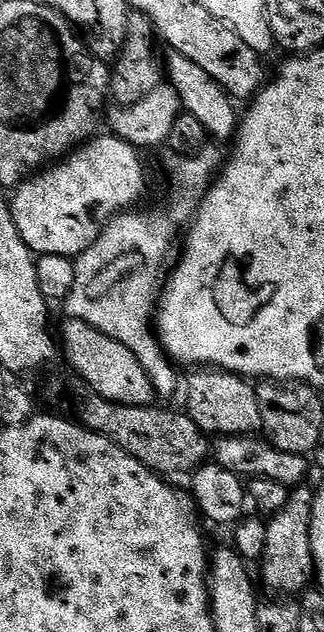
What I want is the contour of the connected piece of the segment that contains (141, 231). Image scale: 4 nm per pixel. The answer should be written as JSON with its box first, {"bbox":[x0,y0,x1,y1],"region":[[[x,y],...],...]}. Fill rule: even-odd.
{"bbox":[64,143,224,398],"region":[[[206,143],[196,155],[173,158],[170,181],[174,186],[166,197],[166,205],[146,209],[143,213],[123,211],[101,226],[96,243],[92,243],[92,247],[84,250],[74,261],[76,283],[72,283],[72,291],[64,302],[70,317],[96,327],[96,331],[104,331],[104,335],[116,339],[116,343],[124,343],[124,347],[128,347],[128,351],[140,359],[159,398],[172,396],[180,387],[177,368],[159,345],[152,328],[160,296],[160,282],[164,277],[162,264],[174,240],[177,237],[179,240],[184,227],[193,221],[198,206],[206,198],[206,192],[224,164],[224,153],[217,148],[221,149],[217,144]]]}

